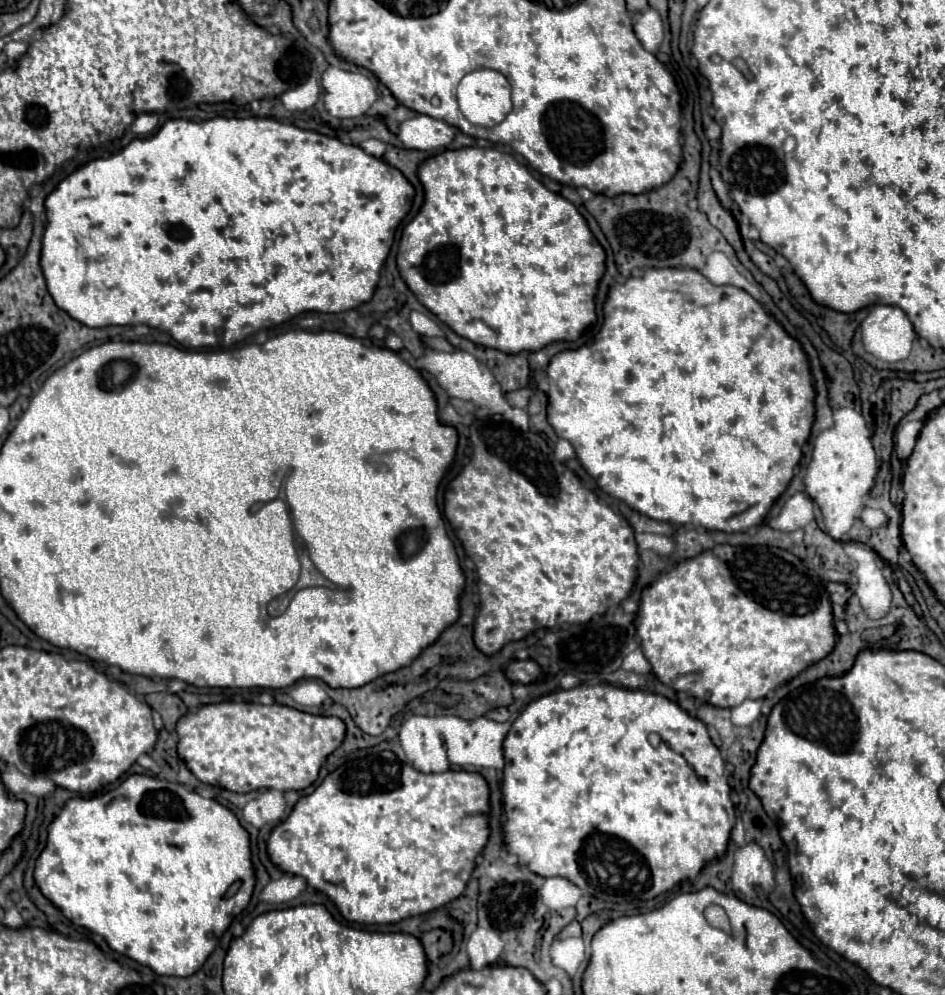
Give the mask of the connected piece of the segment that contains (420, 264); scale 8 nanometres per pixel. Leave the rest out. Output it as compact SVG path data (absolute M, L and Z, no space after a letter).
M465 147L457 151L445 151L441 155L435 155L421 163L419 167L419 179L425 187L425 203L419 211L419 215L405 225L399 241L399 253L397 253L397 267L409 289L417 295L417 299L435 313L447 327L451 327L457 335L485 347L499 349L503 353L533 353L543 349L549 343L555 341L577 341L589 327L597 323L595 313L595 295L599 289L599 281L605 275L605 249L599 245L599 241L593 237L591 229L587 227L587 221L583 215L575 209L573 203L569 203L559 193L551 193L541 181L537 181L529 167L519 161L517 157L509 153L501 153L497 149L481 149L481 147Z

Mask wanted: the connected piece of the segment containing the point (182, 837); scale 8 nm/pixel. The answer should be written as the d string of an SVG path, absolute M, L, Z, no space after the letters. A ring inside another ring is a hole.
M131 775L119 787L115 787L103 795L95 795L89 799L73 797L65 803L61 813L49 825L49 839L47 839L45 851L37 859L35 881L41 889L41 893L55 907L59 907L69 921L105 937L105 941L109 943L109 947L113 951L123 953L129 959L151 967L157 975L189 977L195 971L199 971L203 967L203 963L207 961L207 957L215 951L221 935L229 929L233 917L239 915L249 905L253 889L255 889L255 867L251 861L249 833L241 827L241 823L233 815L233 811L229 811L227 807L223 807L221 803L217 803L213 799L203 799L199 793L187 789L185 785L181 785L177 781L165 781L165 779L157 779L157 777L149 777L149 775ZM235 883L237 883L237 891L229 893L231 885L235 885Z

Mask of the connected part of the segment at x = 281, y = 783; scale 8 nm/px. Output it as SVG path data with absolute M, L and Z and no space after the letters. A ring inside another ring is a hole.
M217 703L201 707L199 713L187 713L177 721L177 751L181 759L185 759L191 773L209 785L235 793L249 793L255 789L301 791L317 781L321 765L343 743L345 733L345 723L335 716L309 715L277 703Z

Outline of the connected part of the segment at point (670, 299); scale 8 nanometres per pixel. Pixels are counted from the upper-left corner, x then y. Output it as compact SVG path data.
M647 269L639 277L629 277L623 285L611 287L603 311L605 321L595 343L588 343L577 351L561 351L547 367L551 385L547 393L547 419L555 433L571 441L581 465L605 493L623 499L627 505L651 519L725 533L747 531L763 523L773 503L791 483L793 469L803 457L803 445L807 443L815 421L815 387L809 359L801 343L793 339L747 291L733 285L713 285L695 269Z

